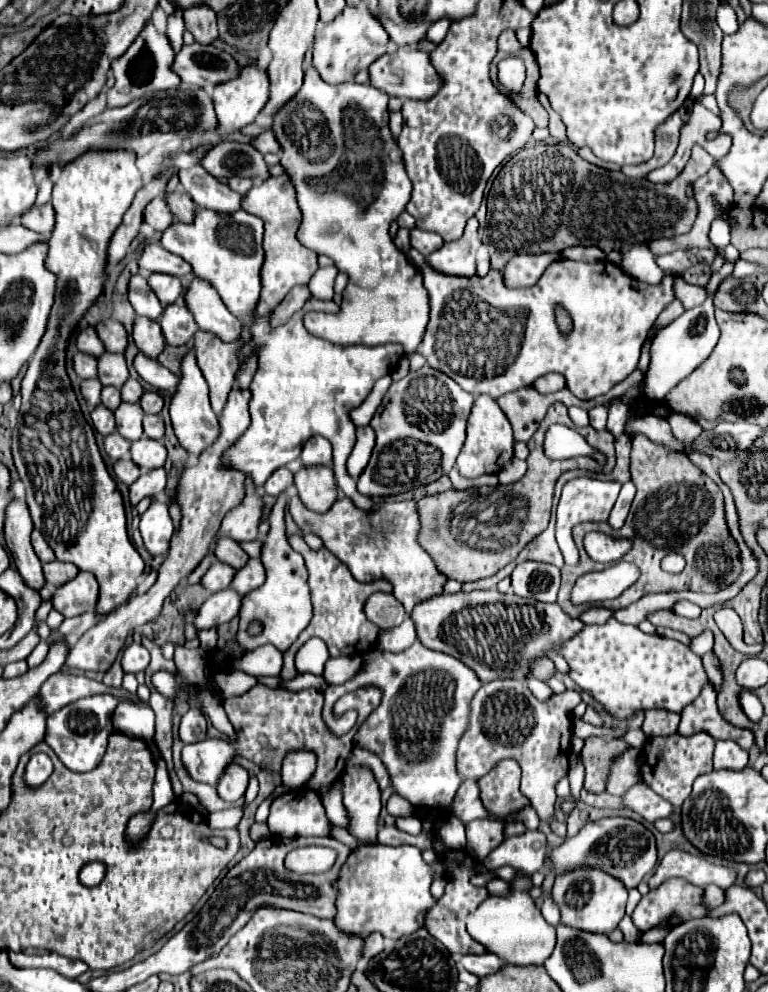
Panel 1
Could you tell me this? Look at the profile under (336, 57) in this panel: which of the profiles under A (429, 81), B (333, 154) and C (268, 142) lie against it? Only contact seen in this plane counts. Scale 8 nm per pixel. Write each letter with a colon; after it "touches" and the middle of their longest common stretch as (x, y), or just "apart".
A: touches (377, 58)
B: touches (325, 81)
C: apart

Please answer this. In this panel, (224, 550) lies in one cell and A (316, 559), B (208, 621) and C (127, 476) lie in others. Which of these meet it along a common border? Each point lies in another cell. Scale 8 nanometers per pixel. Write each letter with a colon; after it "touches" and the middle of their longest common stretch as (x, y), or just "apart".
A: apart
B: apart
C: apart

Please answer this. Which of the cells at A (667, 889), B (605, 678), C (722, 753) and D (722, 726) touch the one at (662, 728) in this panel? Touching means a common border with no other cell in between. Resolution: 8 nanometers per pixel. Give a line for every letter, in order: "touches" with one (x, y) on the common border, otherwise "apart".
A: apart
B: touches (664, 709)
C: apart
D: touches (679, 722)

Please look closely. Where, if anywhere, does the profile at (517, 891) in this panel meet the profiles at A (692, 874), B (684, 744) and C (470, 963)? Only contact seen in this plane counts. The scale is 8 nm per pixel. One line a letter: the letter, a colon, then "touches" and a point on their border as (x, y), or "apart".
A: apart
B: apart
C: touches (497, 956)

